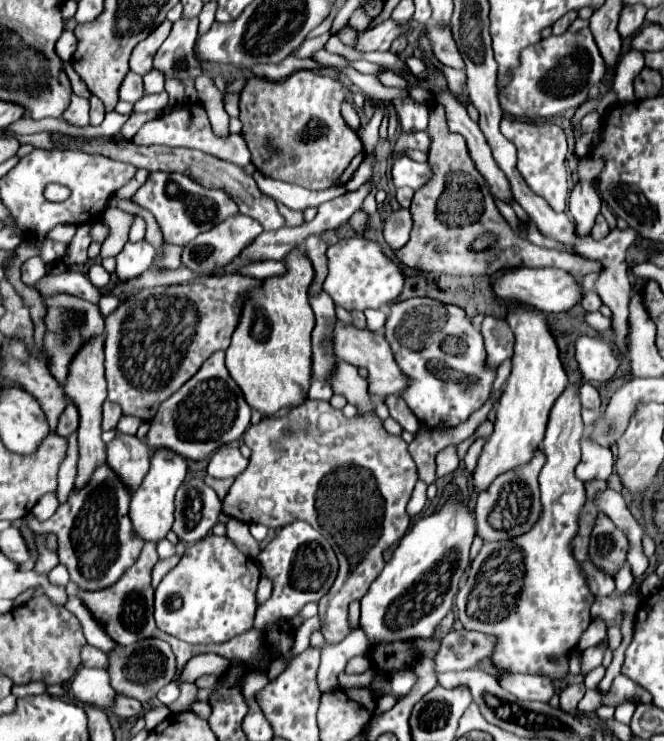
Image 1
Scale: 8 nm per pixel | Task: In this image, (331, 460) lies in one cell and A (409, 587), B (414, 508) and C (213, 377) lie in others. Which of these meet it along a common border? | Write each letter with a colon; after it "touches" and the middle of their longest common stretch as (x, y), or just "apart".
A: touches (373, 581)
B: touches (409, 500)
C: touches (244, 432)

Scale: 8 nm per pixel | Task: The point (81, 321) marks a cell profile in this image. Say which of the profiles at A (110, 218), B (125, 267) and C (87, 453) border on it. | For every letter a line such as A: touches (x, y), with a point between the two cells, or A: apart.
A: apart
B: apart
C: touches (76, 352)

